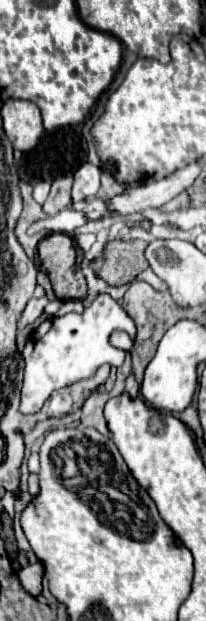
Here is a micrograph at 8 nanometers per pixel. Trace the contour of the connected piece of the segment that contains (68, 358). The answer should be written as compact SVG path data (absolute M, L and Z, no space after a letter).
M100 293L84 313L68 313L64 317L46 319L32 335L32 351L22 351L24 357L24 383L20 395L20 413L38 413L54 389L72 385L80 379L88 379L104 363L120 367L126 353L108 343L108 335L114 329L124 329L134 337L134 321L126 315L118 301Z

